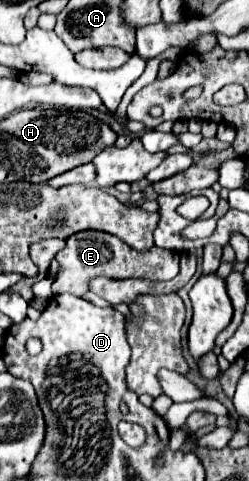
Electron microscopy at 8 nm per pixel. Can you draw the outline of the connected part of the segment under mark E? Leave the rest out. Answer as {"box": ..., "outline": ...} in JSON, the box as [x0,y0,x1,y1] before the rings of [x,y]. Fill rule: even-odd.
{"box":[53,231,179,297],"outline":[[[79,231],[67,237],[65,249],[55,255],[59,263],[57,277],[53,281],[53,293],[73,293],[83,297],[89,291],[89,283],[95,277],[107,279],[149,279],[169,281],[179,273],[179,253],[153,247],[147,253],[139,253],[123,243],[119,237],[103,231]]]}

